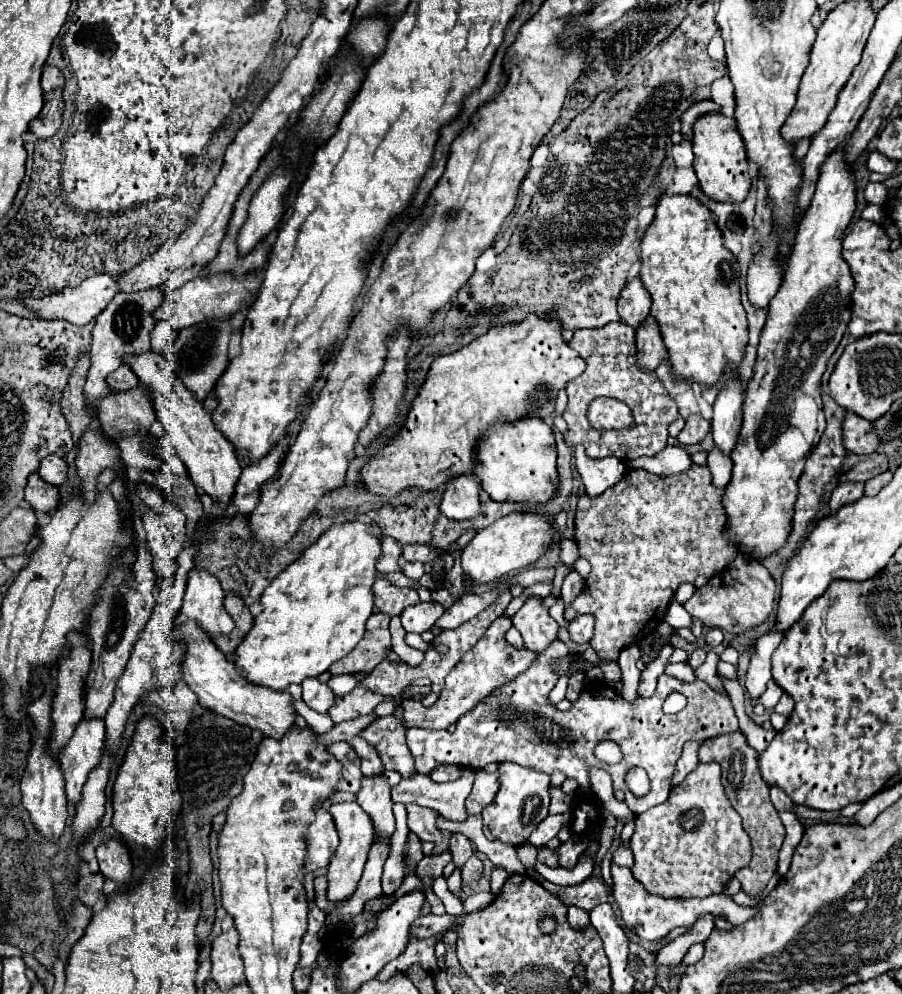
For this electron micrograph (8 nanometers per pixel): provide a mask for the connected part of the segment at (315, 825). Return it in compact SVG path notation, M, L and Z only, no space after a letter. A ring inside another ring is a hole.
M318 809L316 819L308 825L306 831L306 845L308 853L304 859L304 871L314 873L316 869L322 869L330 863L330 857L334 855L340 839L334 827L334 819L328 811Z

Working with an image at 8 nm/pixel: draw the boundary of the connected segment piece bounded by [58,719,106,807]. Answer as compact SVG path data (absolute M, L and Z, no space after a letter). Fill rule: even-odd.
M82 719L64 747L64 753L58 757L60 769L66 781L66 799L76 807L82 799L82 787L88 779L88 773L100 763L104 753L104 721L102 719Z

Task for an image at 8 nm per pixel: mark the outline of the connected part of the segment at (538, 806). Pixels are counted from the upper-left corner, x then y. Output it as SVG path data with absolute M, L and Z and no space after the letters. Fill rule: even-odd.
M502 763L498 773L500 773L500 791L494 803L486 805L482 811L484 825L498 841L518 847L528 841L534 827L548 815L550 775L540 771L528 771L526 767L518 767L516 763Z

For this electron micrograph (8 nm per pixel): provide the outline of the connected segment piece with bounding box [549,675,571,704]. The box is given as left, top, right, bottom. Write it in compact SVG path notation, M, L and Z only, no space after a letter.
M565 675L564 677L559 678L556 686L549 695L549 699L553 704L557 704L565 698L568 687L568 680L570 677L571 675Z

